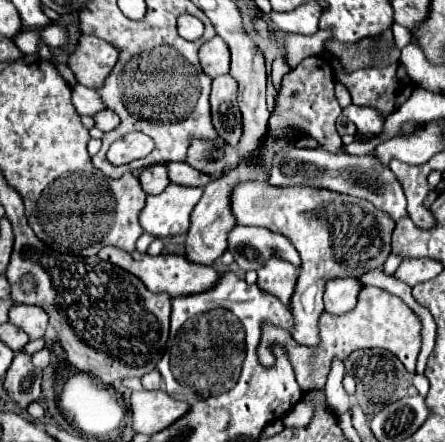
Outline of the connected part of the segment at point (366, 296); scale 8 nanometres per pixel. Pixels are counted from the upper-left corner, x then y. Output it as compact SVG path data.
M368 285L362 287L358 295L358 303L352 311L348 311L348 315L328 315L324 311L318 319L318 327L320 327L320 343L316 347L304 347L296 343L290 335L284 335L286 331L280 327L264 327L262 331L264 345L278 341L286 347L290 361L296 369L296 381L300 383L300 389L304 393L310 389L322 389L326 385L326 377L332 369L334 357L344 361L352 351L360 351L360 349L392 351L404 363L404 367L410 373L414 373L416 355L420 351L420 319L396 295L390 295L384 289L368 287Z

